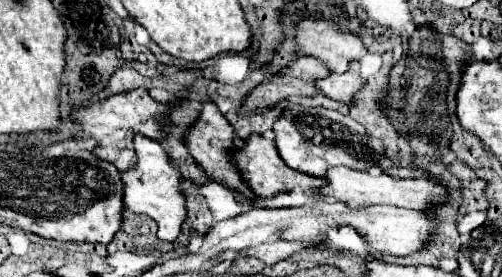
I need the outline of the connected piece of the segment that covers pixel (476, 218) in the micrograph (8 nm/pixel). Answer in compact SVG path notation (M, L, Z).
M476 211L476 213L464 215L464 217L458 221L456 227L458 227L458 233L460 233L460 235L466 235L466 233L470 233L472 229L480 227L484 221L486 221L486 211Z

